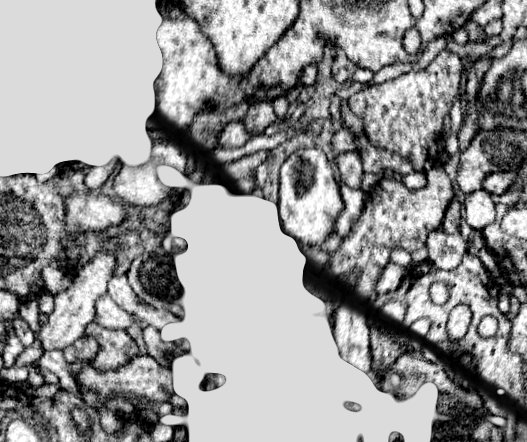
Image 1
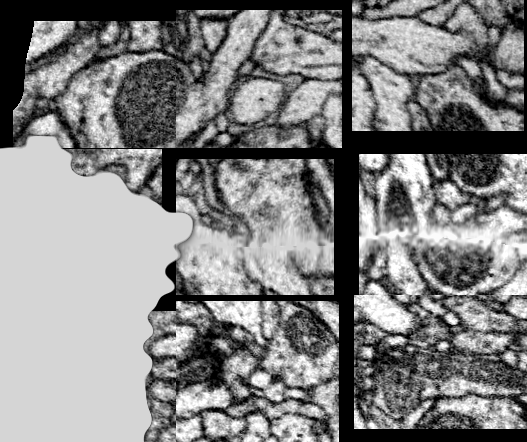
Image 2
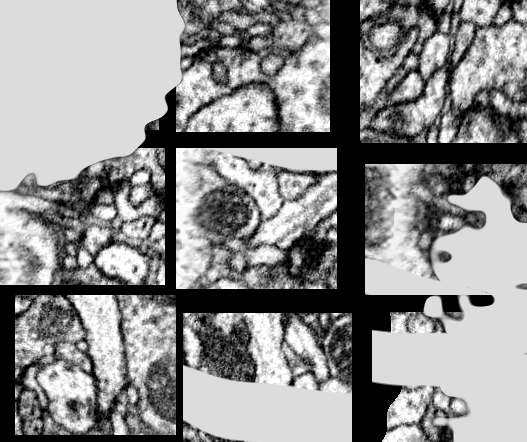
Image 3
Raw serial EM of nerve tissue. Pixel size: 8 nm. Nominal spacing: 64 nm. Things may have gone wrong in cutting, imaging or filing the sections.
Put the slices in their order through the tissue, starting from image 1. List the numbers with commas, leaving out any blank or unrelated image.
1, 3, 2

